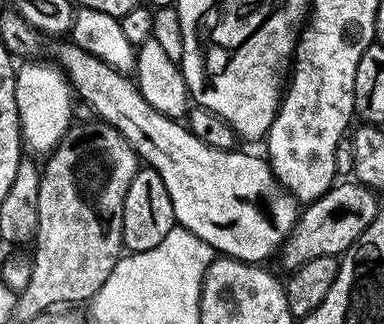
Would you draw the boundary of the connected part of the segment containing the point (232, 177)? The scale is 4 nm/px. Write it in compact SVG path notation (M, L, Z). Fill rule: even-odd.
M72 41L63 42L65 43L59 47L57 66L70 81L74 94L87 103L102 122L117 129L117 133L121 133L121 137L129 141L140 160L150 170L156 171L161 181L165 181L165 189L169 193L169 201L173 201L173 213L178 226L201 237L201 241L208 243L220 256L240 259L242 263L262 264L267 261L263 259L269 258L274 251L276 254L282 248L287 235L295 227L297 201L277 181L277 177L271 172L271 164L262 154L250 155L247 151L239 151L240 149L226 151L213 149L213 145L205 145L205 141L201 141L201 137L197 137L180 120L165 117L165 113L157 113L157 109L153 109L153 105L149 105L145 97L141 97L132 78L98 60Z

